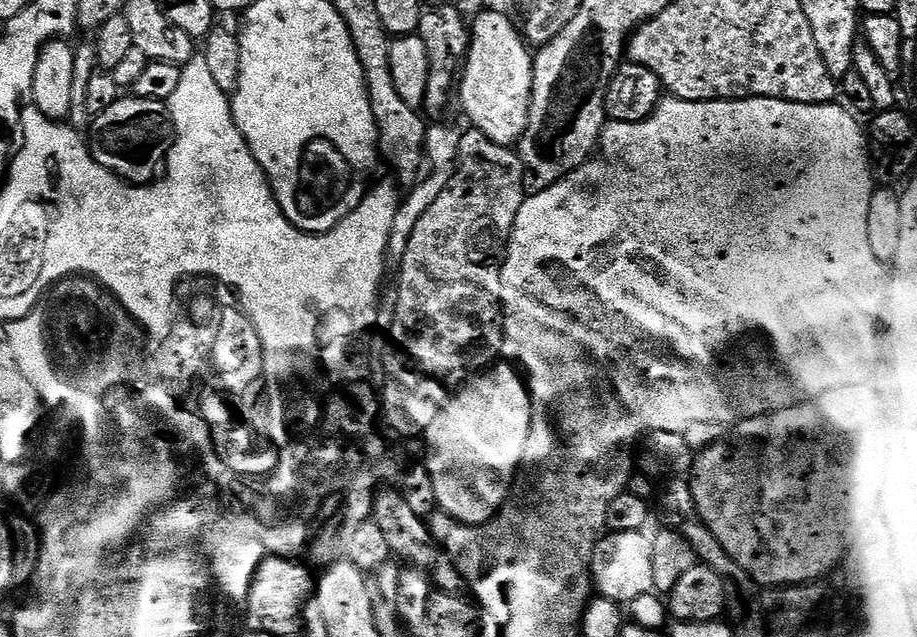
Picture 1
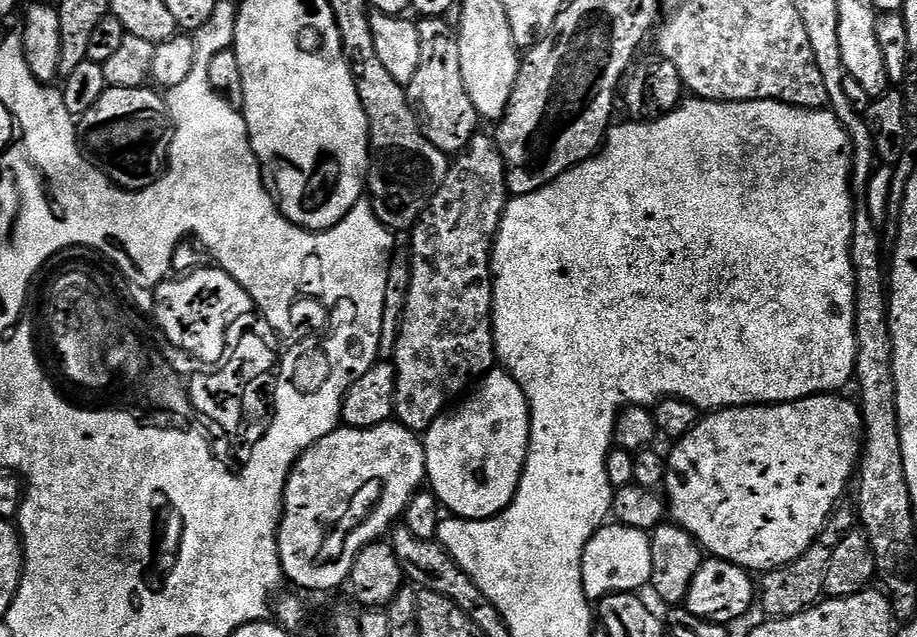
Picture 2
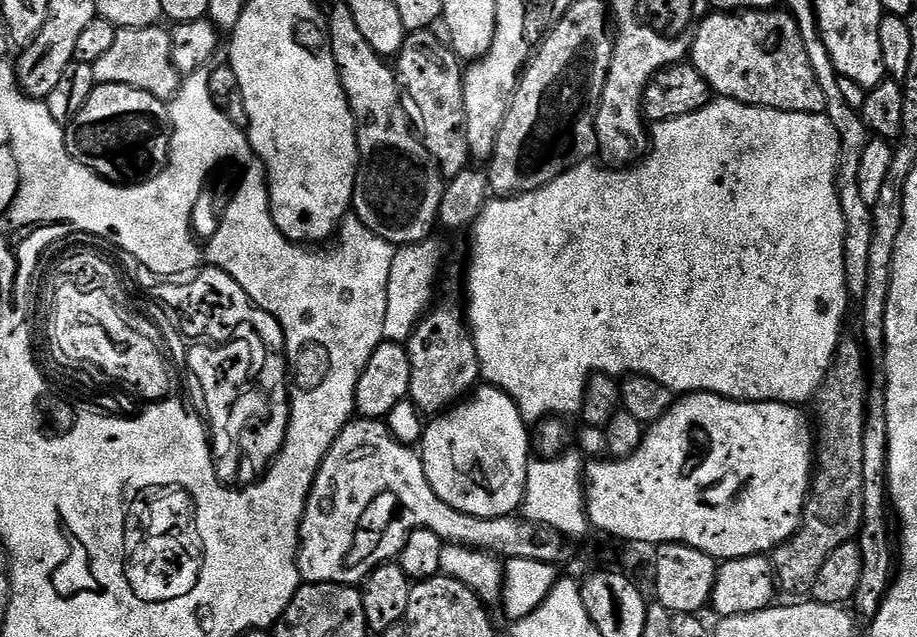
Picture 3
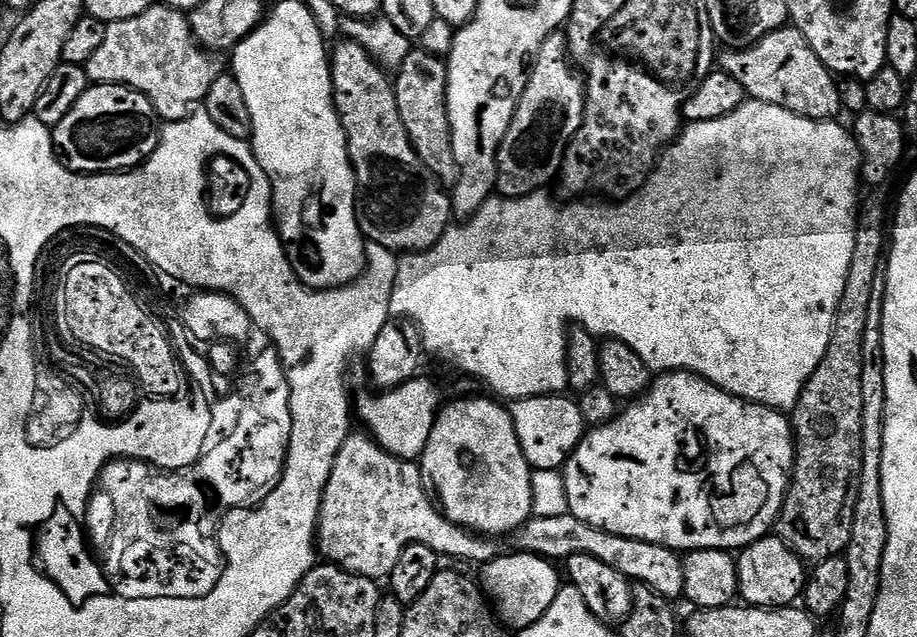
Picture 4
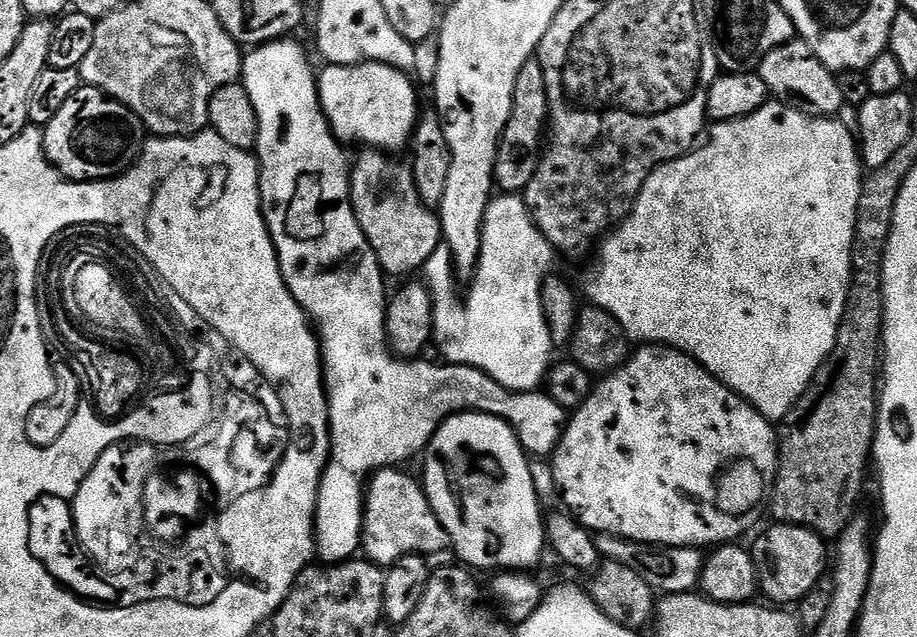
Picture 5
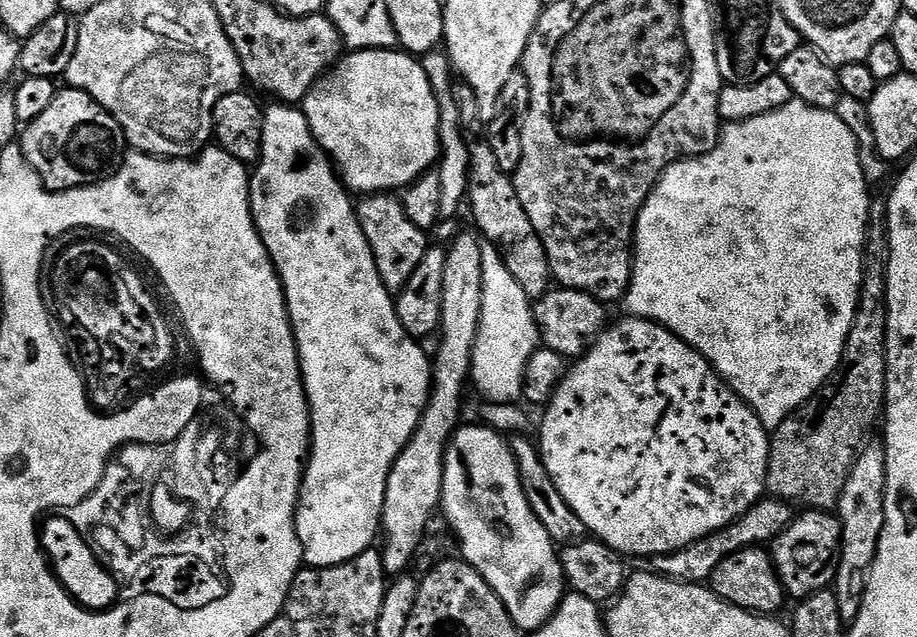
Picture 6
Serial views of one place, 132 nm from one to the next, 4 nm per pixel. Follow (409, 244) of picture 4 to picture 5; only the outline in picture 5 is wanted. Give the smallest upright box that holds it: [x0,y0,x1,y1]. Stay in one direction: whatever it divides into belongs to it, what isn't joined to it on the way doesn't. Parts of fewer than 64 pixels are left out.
[350,150,442,277]

